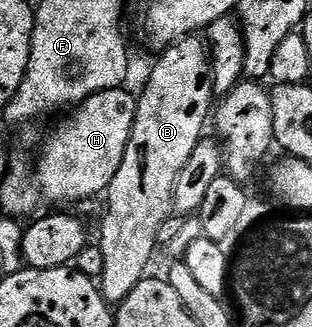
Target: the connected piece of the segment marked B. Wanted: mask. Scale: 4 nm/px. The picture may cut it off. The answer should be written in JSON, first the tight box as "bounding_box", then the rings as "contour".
{"bounding_box":[101,35,216,306],"contour":[[[198,35],[187,36],[184,40],[178,40],[177,43],[171,45],[162,53],[163,56],[151,68],[151,77],[147,80],[147,85],[143,88],[143,93],[137,96],[137,118],[133,122],[133,134],[129,138],[129,146],[125,150],[125,158],[121,158],[121,166],[117,170],[117,174],[112,178],[111,184],[106,190],[105,199],[107,199],[107,217],[103,220],[103,241],[101,247],[103,250],[103,275],[101,277],[101,291],[104,300],[108,305],[118,306],[123,300],[129,298],[129,294],[133,290],[133,286],[137,286],[148,275],[147,267],[151,264],[151,255],[155,252],[155,244],[160,243],[159,231],[163,223],[173,214],[173,205],[175,202],[175,187],[177,186],[177,178],[181,178],[181,170],[185,170],[185,162],[189,162],[189,158],[193,154],[193,150],[204,139],[205,132],[203,127],[208,127],[209,117],[213,112],[213,103],[216,99],[215,94],[215,78],[213,75],[213,61],[209,55],[209,48],[206,43],[199,41]]]}

